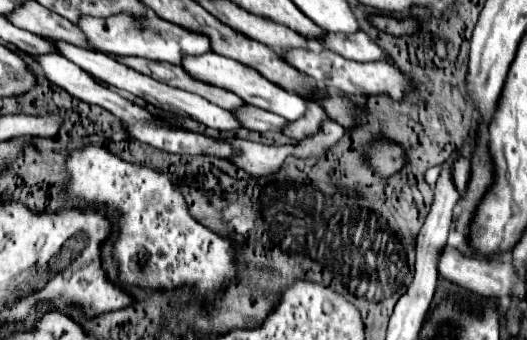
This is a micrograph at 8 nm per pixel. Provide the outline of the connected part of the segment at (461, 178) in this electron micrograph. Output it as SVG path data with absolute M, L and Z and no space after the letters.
M457 156L455 160L451 160L449 170L451 170L451 178L453 178L455 188L459 192L463 192L467 186L467 180L469 180L469 160L463 156Z

